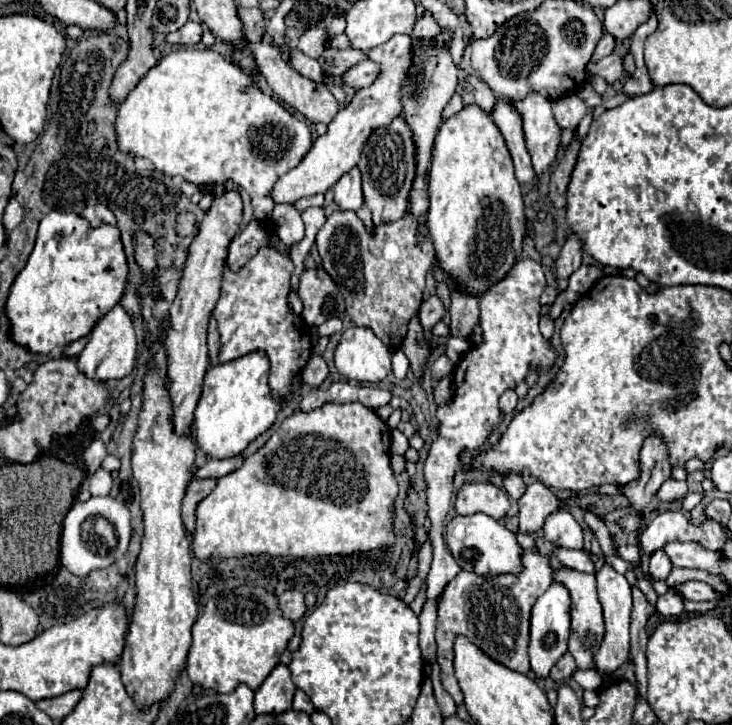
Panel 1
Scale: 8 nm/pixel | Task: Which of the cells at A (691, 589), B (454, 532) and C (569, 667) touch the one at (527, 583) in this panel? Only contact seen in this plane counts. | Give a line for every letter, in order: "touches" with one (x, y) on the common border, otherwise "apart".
A: apart
B: touches (500, 574)
C: apart

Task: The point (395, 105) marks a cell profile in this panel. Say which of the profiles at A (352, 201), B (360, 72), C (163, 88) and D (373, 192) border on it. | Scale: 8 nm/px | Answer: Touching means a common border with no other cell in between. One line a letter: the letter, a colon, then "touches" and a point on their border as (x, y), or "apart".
A: touches (344, 174)
B: touches (377, 75)
C: touches (290, 169)
D: touches (370, 135)

